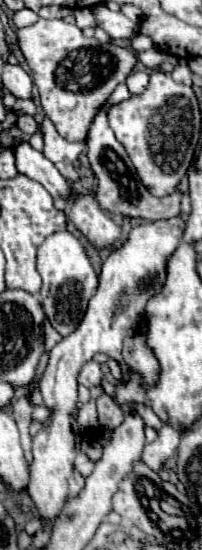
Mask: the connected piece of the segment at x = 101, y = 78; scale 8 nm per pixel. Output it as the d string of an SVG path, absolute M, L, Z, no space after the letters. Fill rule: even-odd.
M39 19L35 25L17 29L19 49L31 69L31 77L39 91L39 103L53 121L57 133L67 141L85 141L89 125L107 97L119 83L131 75L137 57L129 47L115 43L99 43L85 37L77 25L63 19Z

